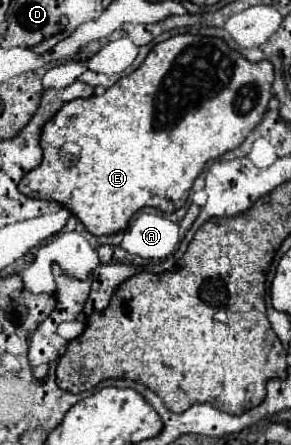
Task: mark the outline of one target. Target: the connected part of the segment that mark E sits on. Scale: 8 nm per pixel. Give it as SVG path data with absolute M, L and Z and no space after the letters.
M198 35L170 37L170 39L154 45L152 51L148 53L148 57L144 59L144 63L134 73L118 79L104 95L100 95L100 97L92 95L88 99L74 99L74 101L66 103L44 125L42 137L40 137L40 147L44 151L44 159L36 169L32 169L30 173L26 173L22 177L22 181L18 183L18 191L26 197L32 197L32 199L48 199L48 201L60 203L70 213L74 213L92 235L114 235L118 231L124 231L128 227L132 215L144 207L156 207L164 213L174 213L188 201L188 193L192 189L192 183L204 171L204 165L208 161L222 157L226 151L240 147L244 143L244 139L248 137L248 133L262 121L262 115L266 113L266 105L272 97L272 81L274 81L274 69L272 69L270 61L250 63L248 59L244 59L238 51L230 49L218 37L198 37Z

